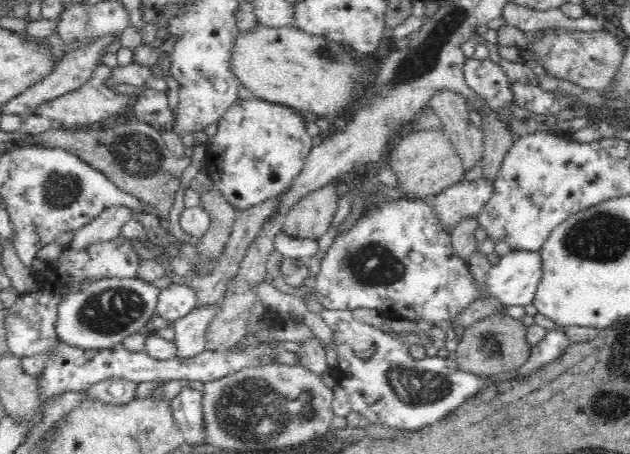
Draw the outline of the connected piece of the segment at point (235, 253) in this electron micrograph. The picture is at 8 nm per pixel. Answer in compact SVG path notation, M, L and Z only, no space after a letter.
M277 194L277 196L273 198L267 198L267 200L261 204L251 206L251 208L247 208L247 210L238 212L229 240L220 254L220 259L216 264L215 270L213 270L211 274L205 276L193 276L193 278L189 279L177 275L177 273L173 271L171 272L171 268L167 268L166 274L168 274L173 283L184 284L185 286L195 289L197 307L213 306L213 304L217 304L217 302L224 300L224 294L226 290L229 289L232 280L237 276L240 264L243 262L249 245L255 240L255 237L259 232L261 232L263 223L266 223L267 220L275 214L278 207L279 195L282 194Z

